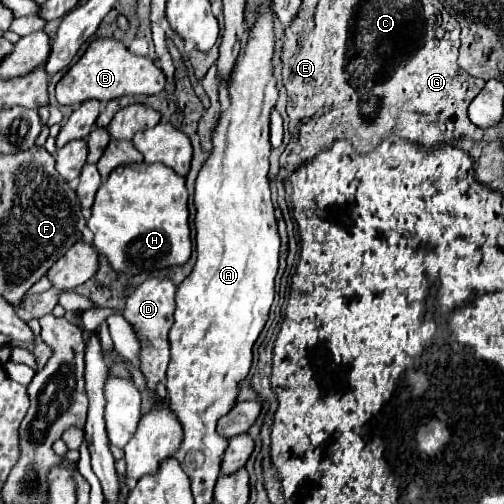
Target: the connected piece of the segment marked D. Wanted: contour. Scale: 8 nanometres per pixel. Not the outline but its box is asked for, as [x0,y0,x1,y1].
[124,279,176,391]

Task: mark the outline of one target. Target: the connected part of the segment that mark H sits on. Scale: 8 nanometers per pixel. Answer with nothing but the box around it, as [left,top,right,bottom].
[88,163,192,275]

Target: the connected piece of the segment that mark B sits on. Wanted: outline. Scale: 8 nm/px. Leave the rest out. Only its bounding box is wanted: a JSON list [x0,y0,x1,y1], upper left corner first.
[56,39,166,105]

